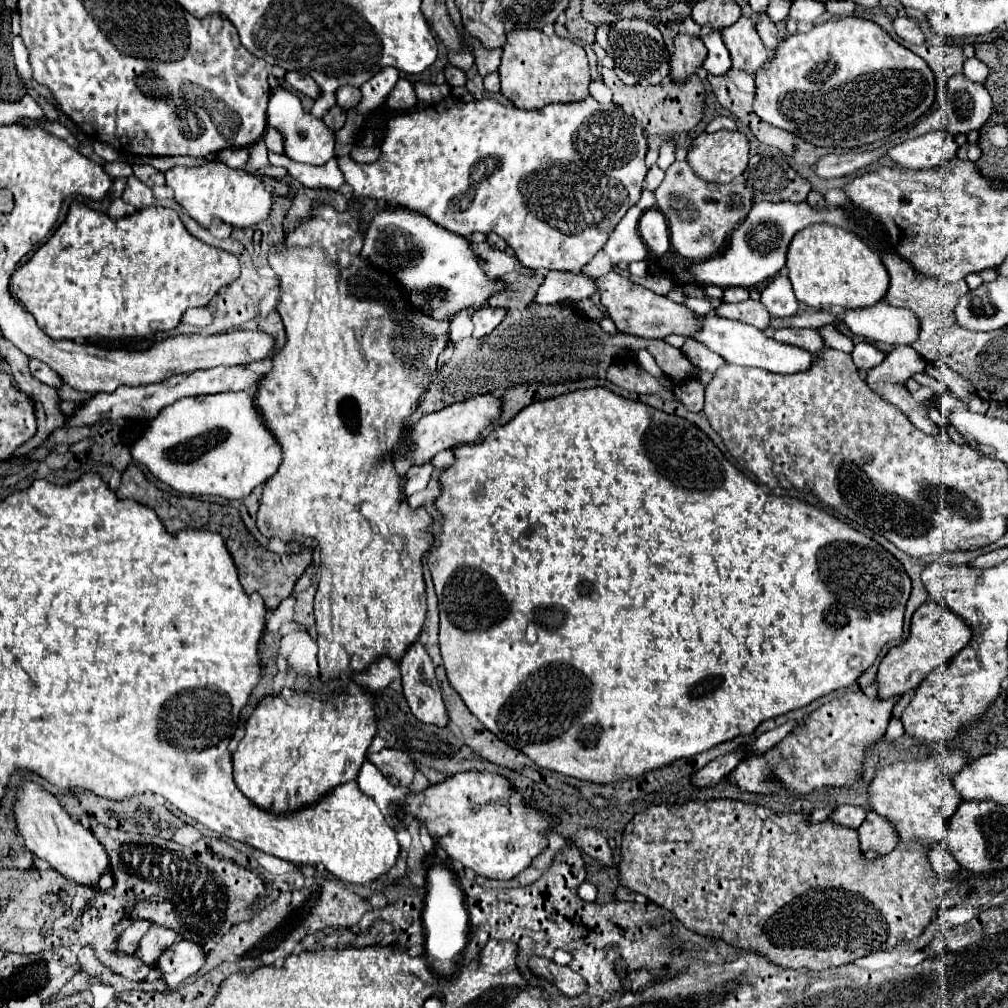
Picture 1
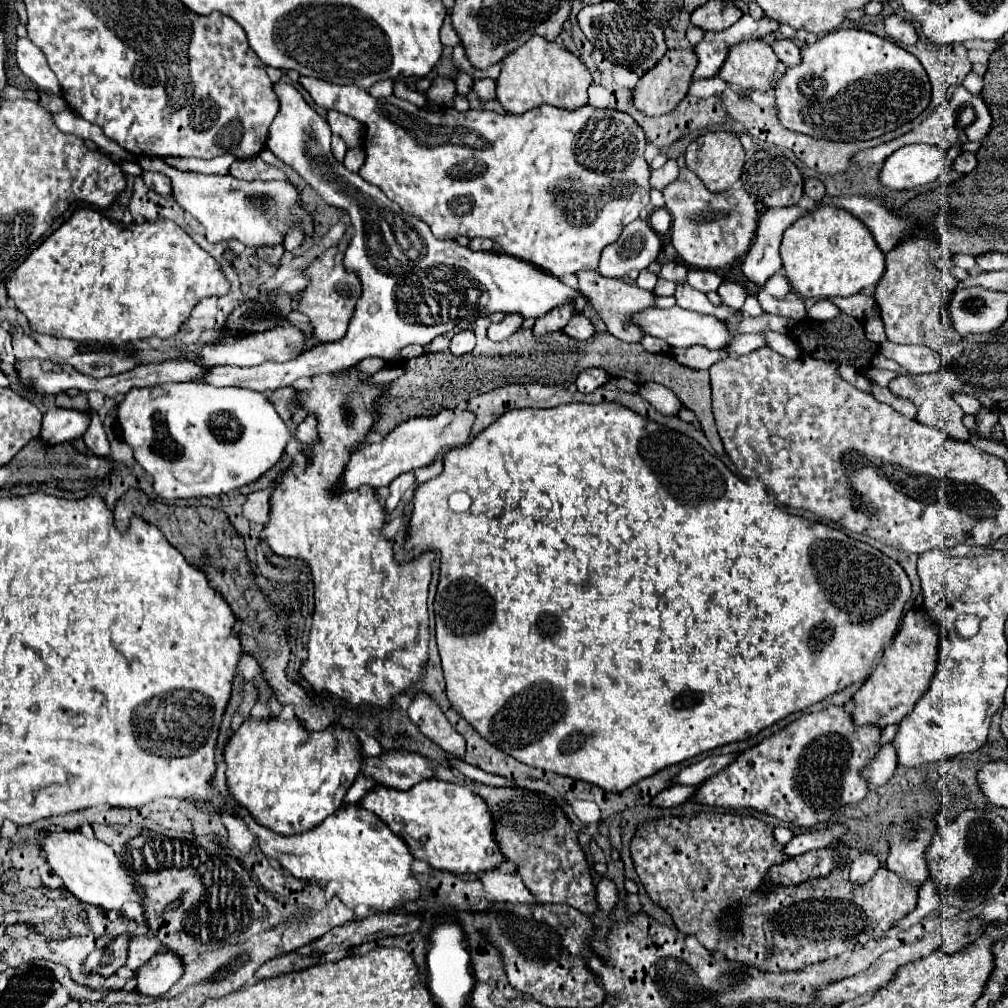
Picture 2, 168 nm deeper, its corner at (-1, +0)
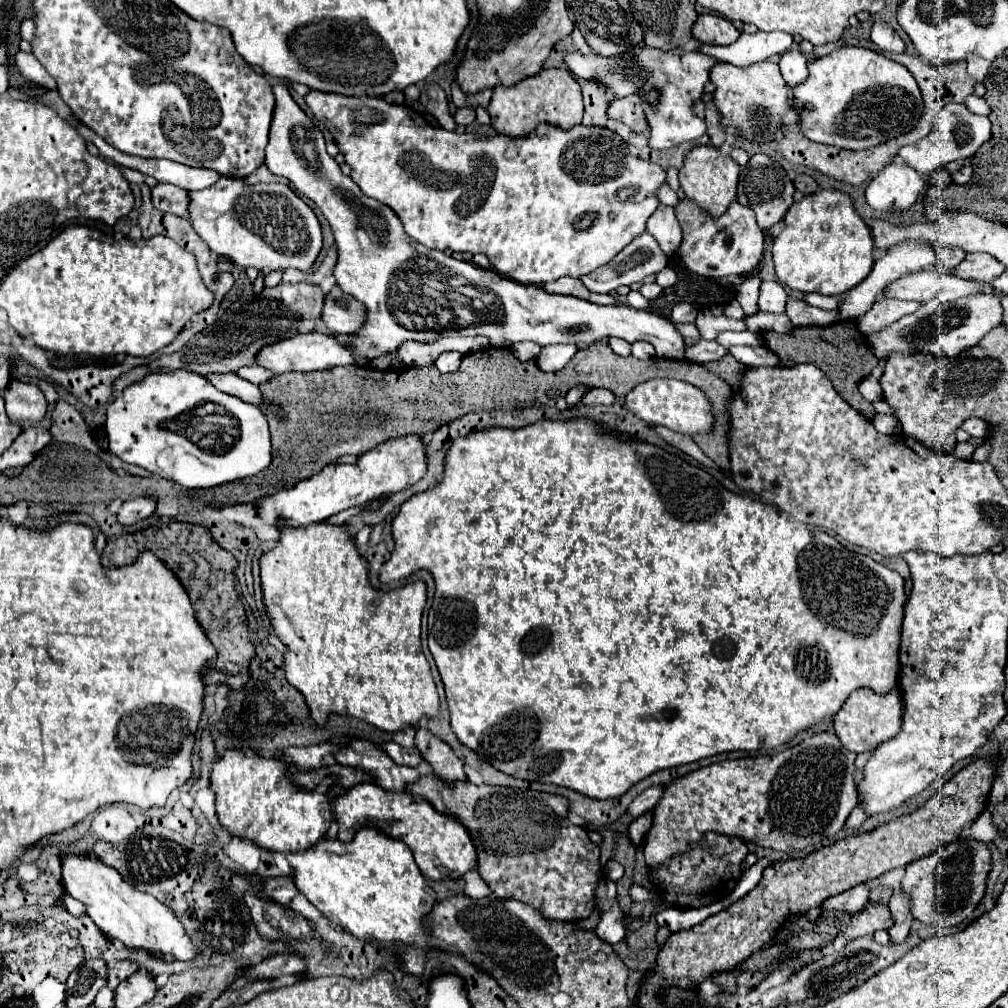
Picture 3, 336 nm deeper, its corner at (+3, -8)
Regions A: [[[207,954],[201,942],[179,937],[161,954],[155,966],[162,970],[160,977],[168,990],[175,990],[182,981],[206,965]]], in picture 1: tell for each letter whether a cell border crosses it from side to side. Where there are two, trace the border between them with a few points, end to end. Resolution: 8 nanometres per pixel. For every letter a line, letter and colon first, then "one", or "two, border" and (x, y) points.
A: one

